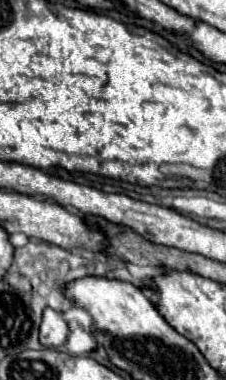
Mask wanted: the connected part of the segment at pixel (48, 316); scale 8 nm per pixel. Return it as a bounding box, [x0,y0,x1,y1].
[39,309,69,347]

